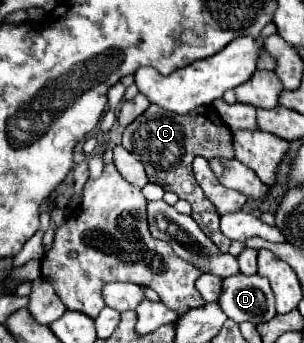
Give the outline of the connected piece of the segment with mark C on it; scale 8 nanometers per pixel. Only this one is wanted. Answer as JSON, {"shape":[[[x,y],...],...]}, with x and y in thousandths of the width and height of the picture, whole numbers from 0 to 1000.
{"shape":[[[493,306],[447,353],[434,353],[401,388],[401,429],[454,458],[474,481],[487,522],[526,539],[546,557],[572,557],[592,580],[612,580],[632,598],[632,638],[678,673],[678,685],[743,738],[757,720],[757,697],[730,685],[717,650],[724,627],[711,621],[704,598],[678,580],[671,557],[651,545],[638,504],[632,504],[632,464],[645,452],[671,452],[678,464],[697,458],[770,458],[763,440],[763,388],[730,359],[724,335],[704,312],[651,312],[612,335],[586,335],[566,324],[539,324],[520,306]]]}

